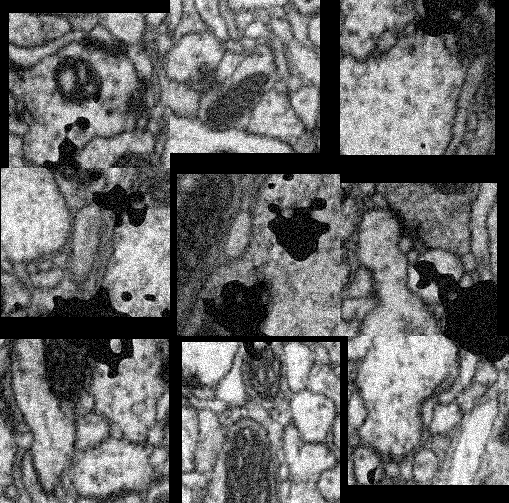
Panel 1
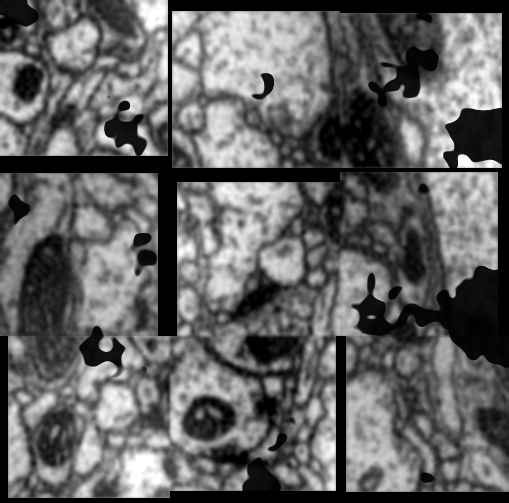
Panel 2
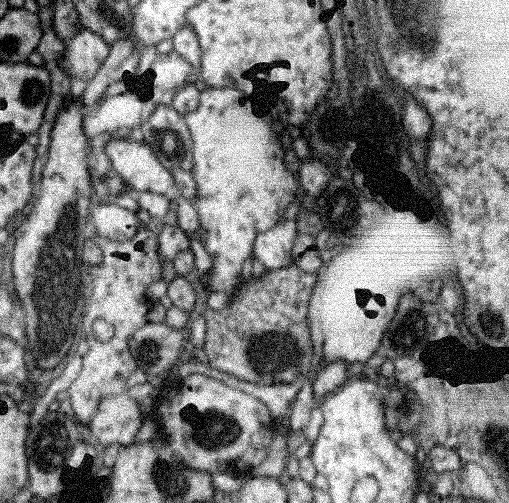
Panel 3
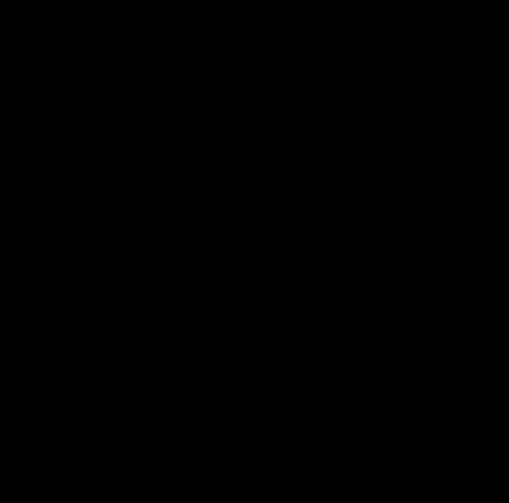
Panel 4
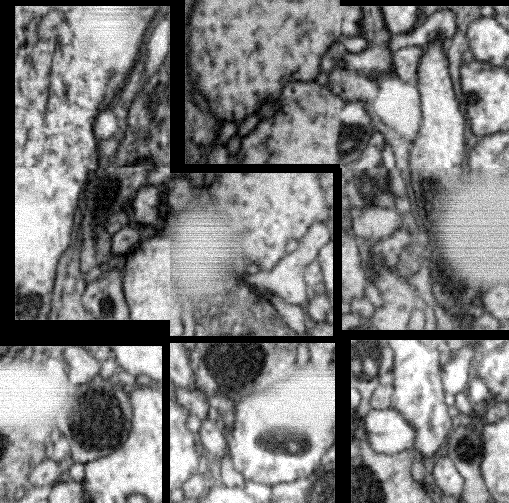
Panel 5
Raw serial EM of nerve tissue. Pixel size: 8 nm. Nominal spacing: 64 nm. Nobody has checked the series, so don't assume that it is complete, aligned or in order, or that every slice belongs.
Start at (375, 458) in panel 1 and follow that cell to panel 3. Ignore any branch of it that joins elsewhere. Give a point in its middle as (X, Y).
(334, 376)

